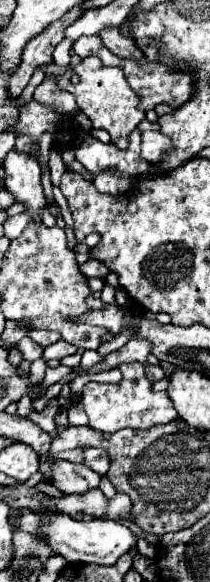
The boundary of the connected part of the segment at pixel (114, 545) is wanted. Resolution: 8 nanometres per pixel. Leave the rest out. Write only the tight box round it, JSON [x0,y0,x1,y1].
[18,509,136,565]

